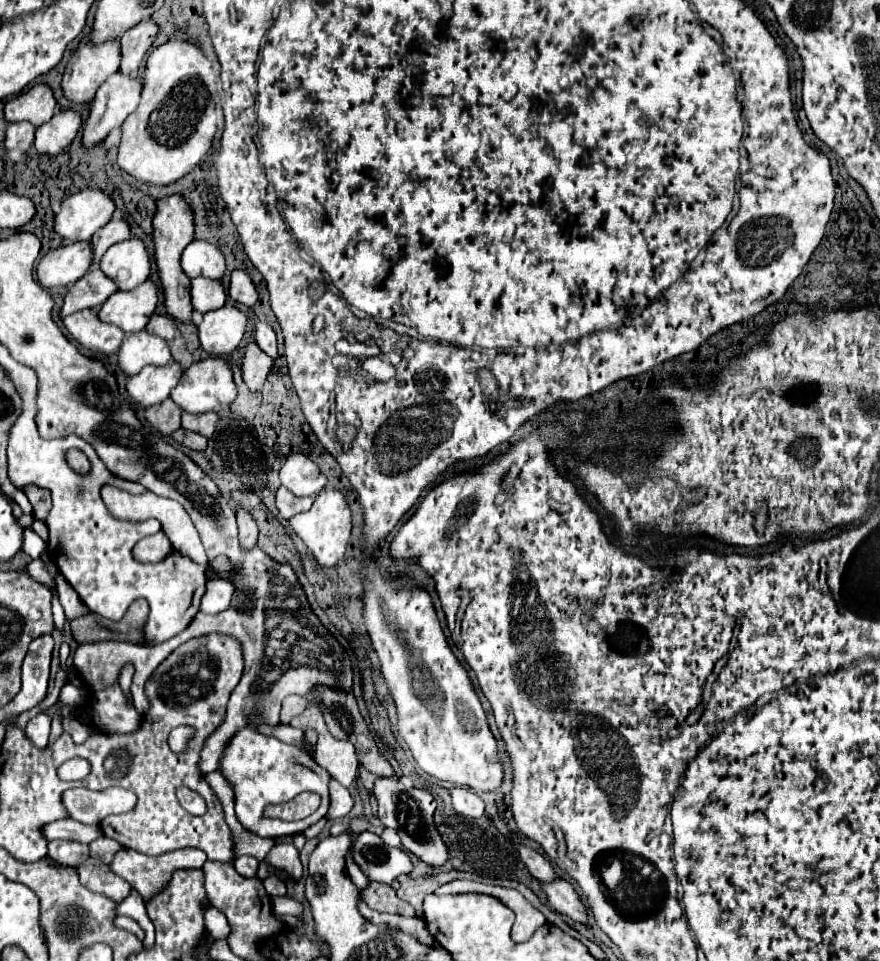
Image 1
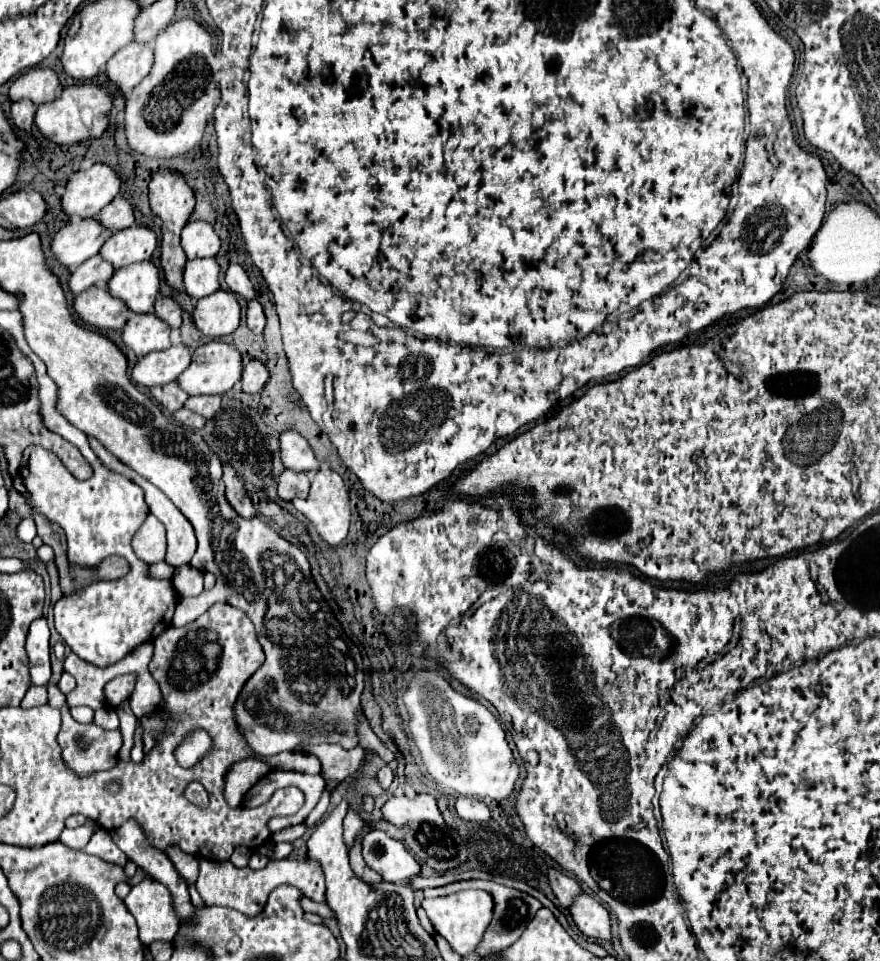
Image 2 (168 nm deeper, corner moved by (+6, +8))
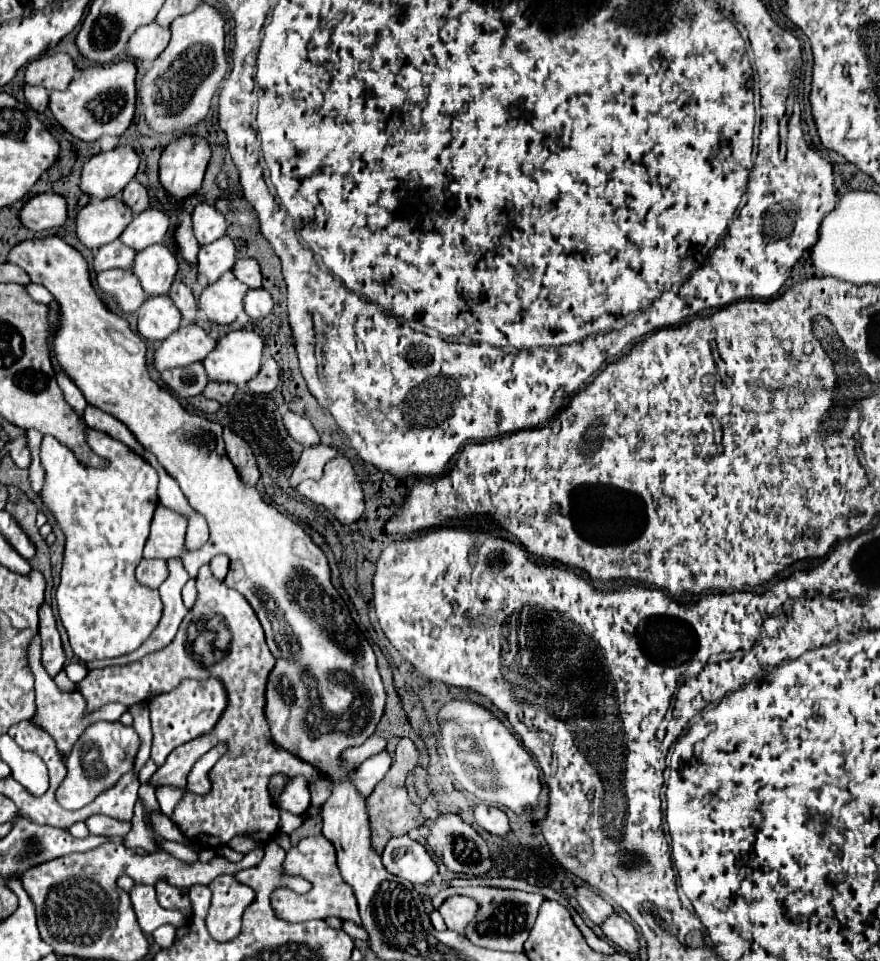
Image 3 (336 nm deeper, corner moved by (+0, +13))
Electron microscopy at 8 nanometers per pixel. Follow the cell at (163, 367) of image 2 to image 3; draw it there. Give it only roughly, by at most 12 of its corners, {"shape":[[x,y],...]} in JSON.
{"shape":[[186,324],[160,342],[154,368],[164,372],[200,362],[216,340]]}

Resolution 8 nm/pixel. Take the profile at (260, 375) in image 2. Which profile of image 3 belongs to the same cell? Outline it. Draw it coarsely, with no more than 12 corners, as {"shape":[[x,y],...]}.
{"shape":[[262,360],[260,372],[248,382],[254,394],[268,394],[280,382],[276,360]]}

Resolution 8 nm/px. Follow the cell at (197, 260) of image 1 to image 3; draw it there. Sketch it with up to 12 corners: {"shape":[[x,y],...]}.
{"shape":[[198,204],[192,228],[204,246],[224,236],[226,220],[214,206]]}

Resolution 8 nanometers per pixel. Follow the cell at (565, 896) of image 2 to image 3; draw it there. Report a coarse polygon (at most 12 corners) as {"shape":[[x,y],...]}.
{"shape":[[588,886],[576,888],[576,902],[600,924],[614,914],[610,902]]}

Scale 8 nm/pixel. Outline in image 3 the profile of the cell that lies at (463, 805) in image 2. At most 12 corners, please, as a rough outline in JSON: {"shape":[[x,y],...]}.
{"shape":[[474,806],[474,820],[490,834],[510,830],[506,814],[496,806]]}

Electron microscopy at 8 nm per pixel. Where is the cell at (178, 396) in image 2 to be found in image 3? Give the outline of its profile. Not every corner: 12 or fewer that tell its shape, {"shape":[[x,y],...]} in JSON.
{"shape":[[200,362],[162,372],[178,396],[198,396],[208,384]]}

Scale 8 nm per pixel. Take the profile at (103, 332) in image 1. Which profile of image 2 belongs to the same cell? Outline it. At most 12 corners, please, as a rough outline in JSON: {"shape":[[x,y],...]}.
{"shape":[[92,285],[74,301],[96,329],[122,329],[128,305],[108,287]]}

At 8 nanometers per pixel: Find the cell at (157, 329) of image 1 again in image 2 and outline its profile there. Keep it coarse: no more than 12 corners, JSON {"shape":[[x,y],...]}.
{"shape":[[158,297],[154,311],[172,329],[182,325],[182,307]]}

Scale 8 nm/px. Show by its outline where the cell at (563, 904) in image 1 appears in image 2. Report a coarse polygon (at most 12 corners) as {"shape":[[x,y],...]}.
{"shape":[[588,893],[570,907],[586,937],[612,941],[610,913]]}

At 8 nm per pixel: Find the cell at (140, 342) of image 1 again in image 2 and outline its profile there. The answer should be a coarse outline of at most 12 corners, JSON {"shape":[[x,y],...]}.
{"shape":[[132,313],[122,339],[138,357],[168,349],[156,313]]}

